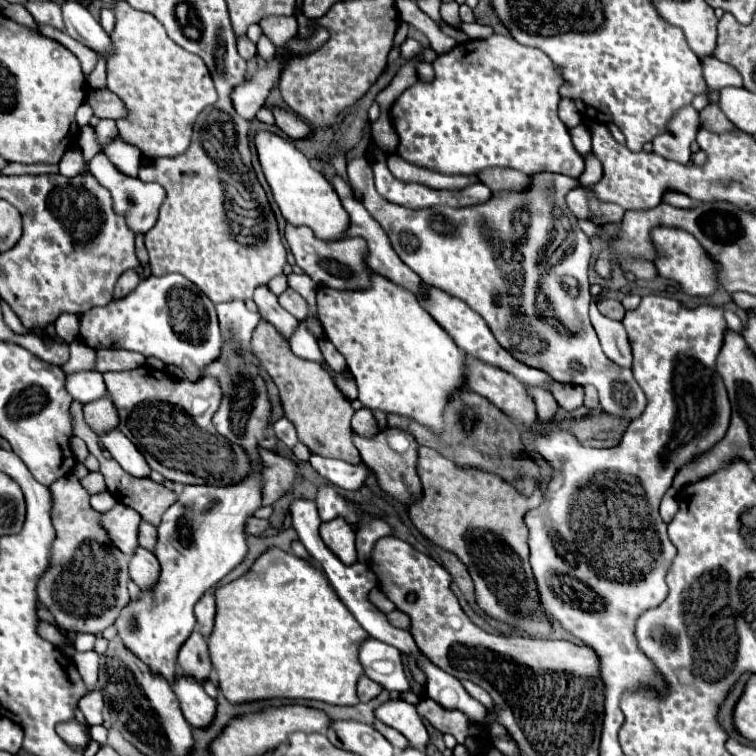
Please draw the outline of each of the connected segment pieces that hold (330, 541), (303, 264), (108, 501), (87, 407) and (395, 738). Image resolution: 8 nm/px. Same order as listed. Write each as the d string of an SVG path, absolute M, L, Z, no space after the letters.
M337 518L337 520L331 520L331 522L323 522L321 524L321 538L323 538L325 546L337 558L343 558L343 562L347 562L347 564L357 562L355 532L351 530L351 526L343 518Z
M285 226L285 240L295 256L297 266L311 276L313 282L319 286L329 286L337 290L363 290L369 288L369 268L365 262L367 244L363 238L339 238L339 242L323 242L321 238L315 238L307 226Z
M101 492L101 494L95 494L91 496L91 508L97 510L97 512L105 512L109 506L113 508L117 502L115 498L109 494L109 492Z
M103 396L99 402L83 404L83 416L97 434L103 434L103 430L113 430L119 424L117 410L109 396Z
M375 720L373 728L375 728L377 732L381 732L381 734L391 742L391 746L393 746L395 750L405 750L405 748L409 746L409 742L407 742L407 738L403 738L403 734L399 734L397 730L391 730L389 726L383 726L383 722Z

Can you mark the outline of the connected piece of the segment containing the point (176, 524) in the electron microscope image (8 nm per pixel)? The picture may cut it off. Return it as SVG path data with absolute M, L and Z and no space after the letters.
M253 470L253 474L243 482L225 488L185 486L179 500L163 514L159 540L153 550L161 564L159 580L151 590L141 592L137 600L129 600L115 620L115 628L123 646L127 646L127 650L139 656L151 672L163 676L169 684L177 678L179 648L197 624L193 606L245 558L245 522L259 508L261 478L259 470Z

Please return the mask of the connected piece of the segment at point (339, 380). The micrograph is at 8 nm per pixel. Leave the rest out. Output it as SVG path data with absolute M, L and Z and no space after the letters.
M323 364L323 368L329 372L329 376L333 378L333 382L335 382L335 386L339 388L339 392L347 398L347 400L357 400L357 384L353 382L353 380L347 380L341 372L335 372L335 370L331 370L327 364Z

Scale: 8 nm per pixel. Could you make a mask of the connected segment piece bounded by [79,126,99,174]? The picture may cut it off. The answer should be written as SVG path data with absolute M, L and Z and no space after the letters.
M83 126L81 128L81 134L79 134L79 140L81 140L81 148L83 148L83 162L85 162L85 166L83 166L83 174L85 172L89 172L89 162L91 162L91 158L97 154L97 142L95 142L95 134L93 134L93 128L91 126Z

